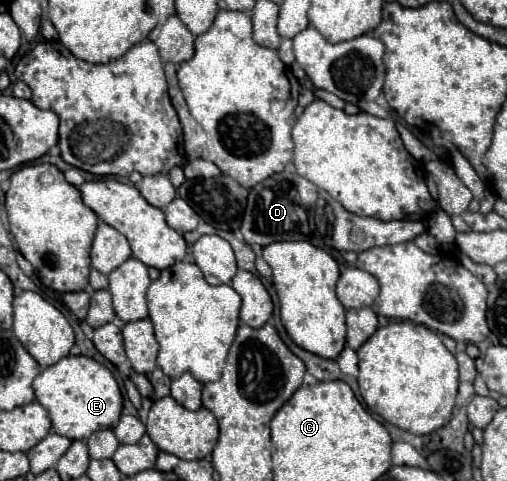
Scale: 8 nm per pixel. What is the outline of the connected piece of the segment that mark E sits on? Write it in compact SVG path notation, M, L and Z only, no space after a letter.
M66 355L58 363L42 369L32 383L38 403L42 403L52 419L52 429L68 439L88 439L90 433L114 427L120 421L124 395L112 371L86 355Z

